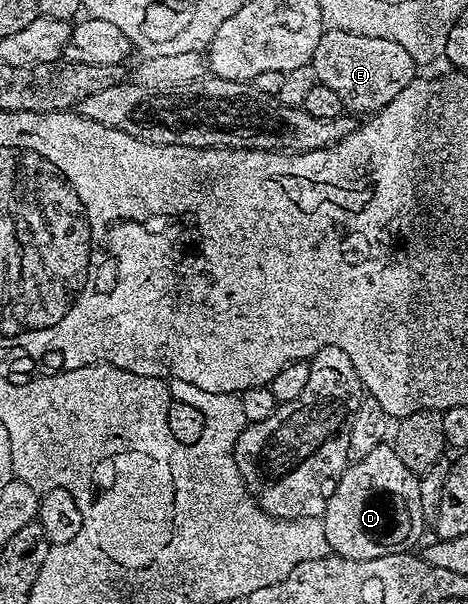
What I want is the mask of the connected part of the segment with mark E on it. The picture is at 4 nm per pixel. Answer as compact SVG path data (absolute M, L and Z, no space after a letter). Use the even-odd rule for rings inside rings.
M332 27L324 30L311 64L317 84L335 91L342 110L353 115L372 115L387 107L387 103L391 103L391 99L395 99L395 95L399 95L399 91L412 83L419 73L411 55L407 55L407 51L391 39L359 35Z

